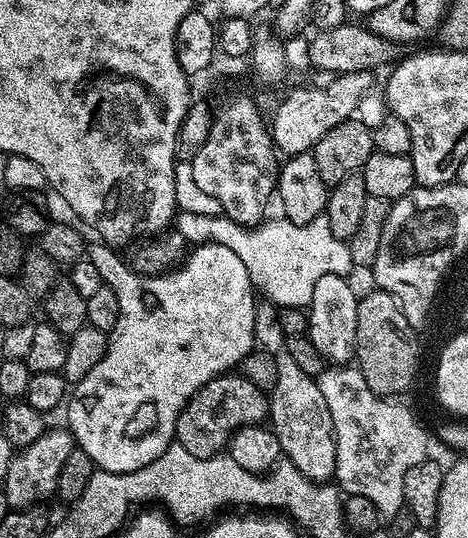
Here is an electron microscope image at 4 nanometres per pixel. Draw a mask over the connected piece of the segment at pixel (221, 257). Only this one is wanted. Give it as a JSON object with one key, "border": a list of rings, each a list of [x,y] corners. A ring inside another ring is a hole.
{"border":[[[217,242],[193,245],[191,249],[187,251],[182,264],[169,269],[167,273],[164,274],[148,275],[137,274],[133,271],[124,258],[120,259],[119,256],[116,255],[119,253],[117,253],[115,249],[99,249],[100,250],[89,249],[86,258],[87,261],[96,265],[98,272],[104,275],[106,285],[116,294],[116,307],[118,312],[116,321],[108,334],[108,347],[102,356],[102,360],[98,360],[98,364],[94,364],[94,368],[90,368],[90,372],[86,372],[86,376],[82,376],[82,380],[75,383],[67,395],[66,407],[68,406],[68,422],[66,422],[66,426],[67,429],[72,432],[75,445],[82,452],[86,452],[86,456],[90,456],[93,467],[105,470],[111,474],[125,474],[126,472],[134,472],[138,468],[142,468],[146,464],[158,460],[158,456],[162,456],[162,452],[166,452],[166,448],[173,445],[176,437],[176,421],[178,420],[182,407],[184,407],[211,378],[218,378],[221,374],[231,371],[233,367],[240,364],[243,359],[251,353],[254,349],[254,343],[256,342],[254,316],[256,315],[258,298],[257,295],[252,295],[252,293],[254,293],[254,287],[251,276],[246,272],[246,264],[242,264],[242,260],[238,260],[238,255],[236,255],[235,252],[230,252],[230,248],[226,248]]]}

